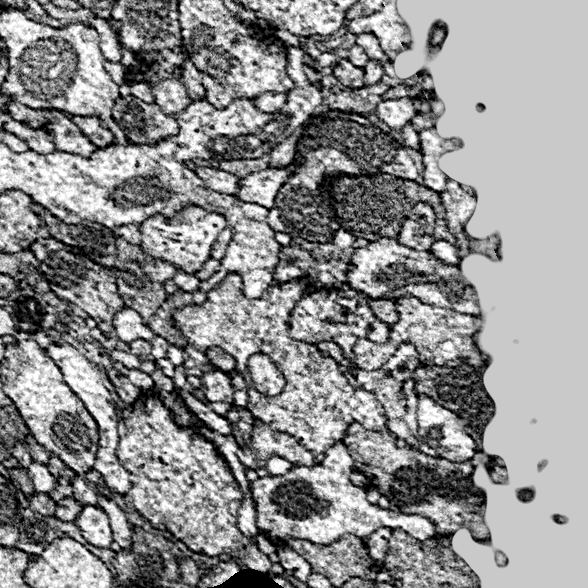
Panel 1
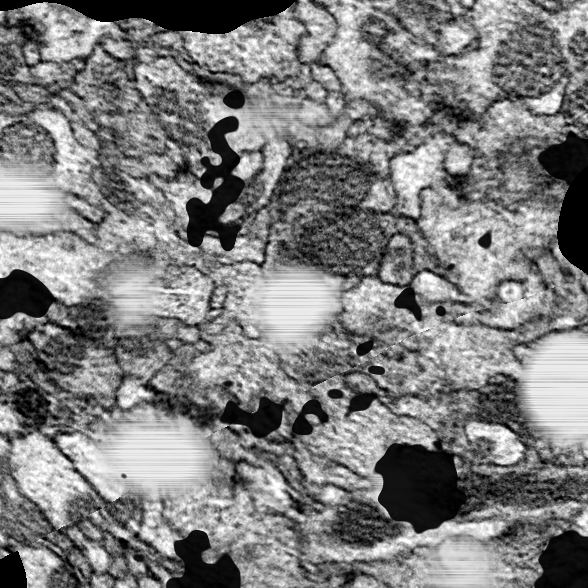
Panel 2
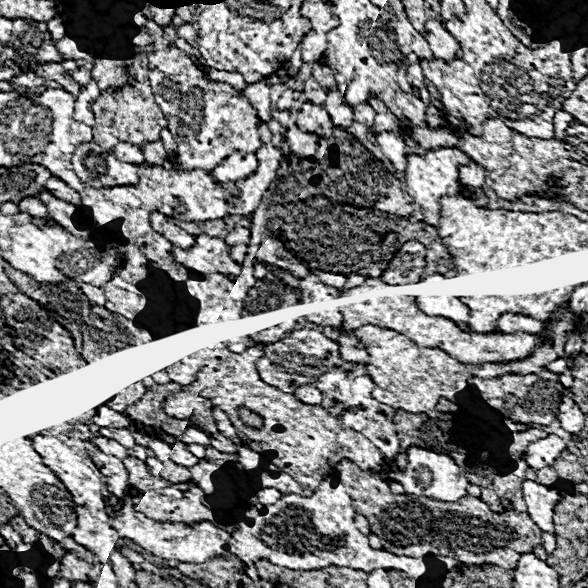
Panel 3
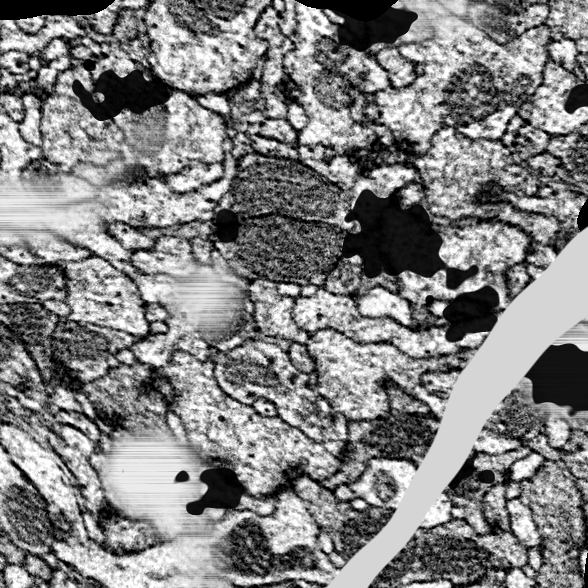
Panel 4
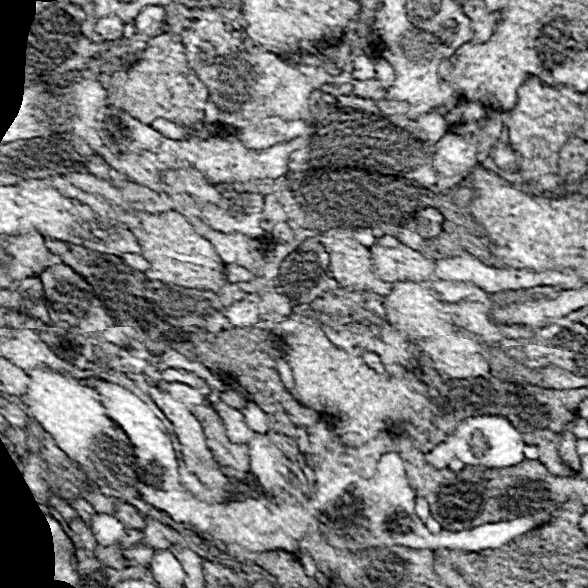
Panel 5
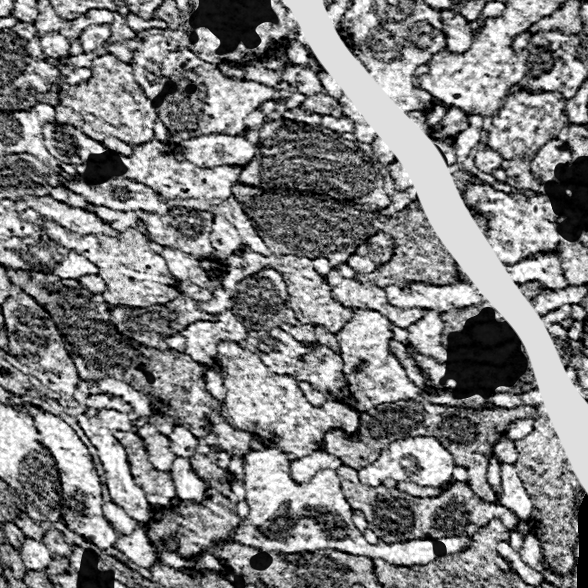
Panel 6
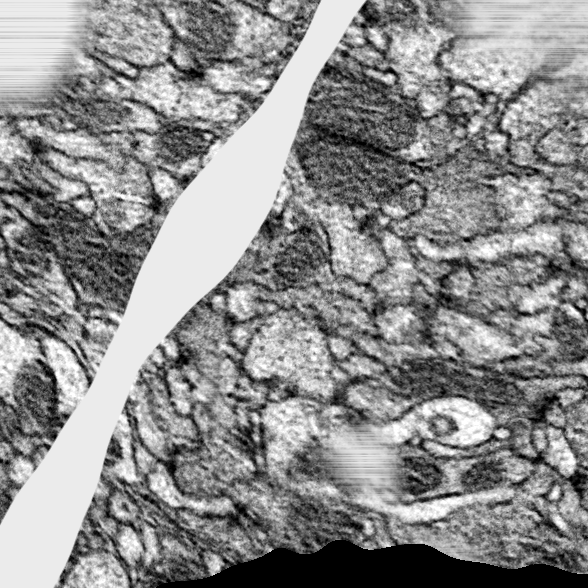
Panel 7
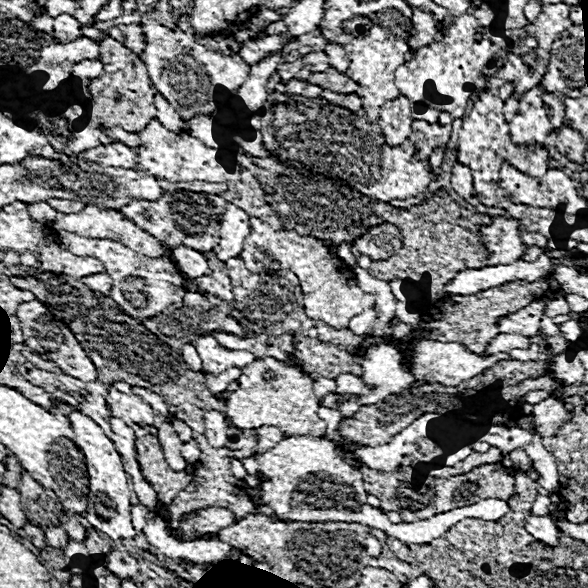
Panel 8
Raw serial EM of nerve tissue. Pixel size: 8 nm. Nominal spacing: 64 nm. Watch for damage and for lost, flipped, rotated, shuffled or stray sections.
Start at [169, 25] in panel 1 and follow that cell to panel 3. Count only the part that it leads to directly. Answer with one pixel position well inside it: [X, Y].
[110, 69]

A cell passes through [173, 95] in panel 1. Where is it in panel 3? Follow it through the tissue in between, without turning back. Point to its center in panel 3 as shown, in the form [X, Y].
[154, 154]

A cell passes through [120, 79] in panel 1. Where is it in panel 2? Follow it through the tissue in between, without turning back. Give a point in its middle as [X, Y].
[90, 140]

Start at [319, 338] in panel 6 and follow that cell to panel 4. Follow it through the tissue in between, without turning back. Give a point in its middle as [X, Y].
[299, 352]

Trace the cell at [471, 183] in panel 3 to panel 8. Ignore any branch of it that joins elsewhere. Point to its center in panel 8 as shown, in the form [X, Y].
[461, 178]

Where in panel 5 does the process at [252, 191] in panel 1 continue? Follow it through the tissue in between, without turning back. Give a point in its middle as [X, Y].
[243, 213]

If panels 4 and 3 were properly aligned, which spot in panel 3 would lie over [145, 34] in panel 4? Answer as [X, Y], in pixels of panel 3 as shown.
[198, 23]

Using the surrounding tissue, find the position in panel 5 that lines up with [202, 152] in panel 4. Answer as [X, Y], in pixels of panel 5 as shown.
[284, 110]

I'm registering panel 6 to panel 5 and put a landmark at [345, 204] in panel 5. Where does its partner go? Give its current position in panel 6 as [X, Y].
[299, 233]

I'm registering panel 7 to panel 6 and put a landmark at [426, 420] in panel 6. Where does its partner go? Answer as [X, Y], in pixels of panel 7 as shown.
[468, 382]

